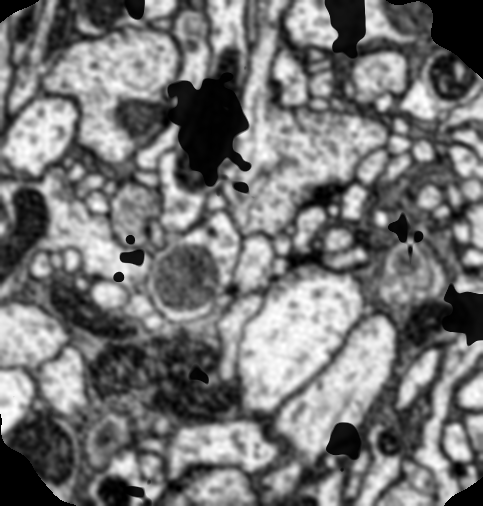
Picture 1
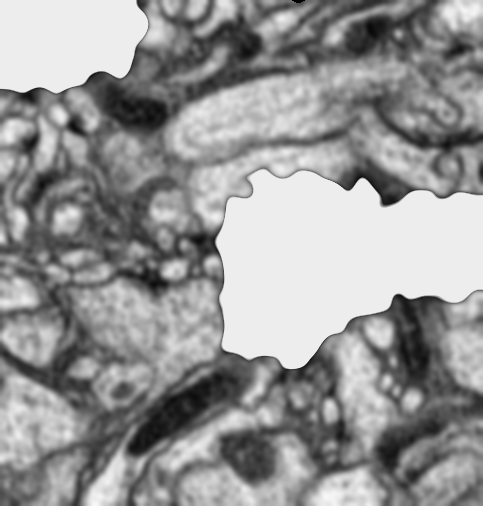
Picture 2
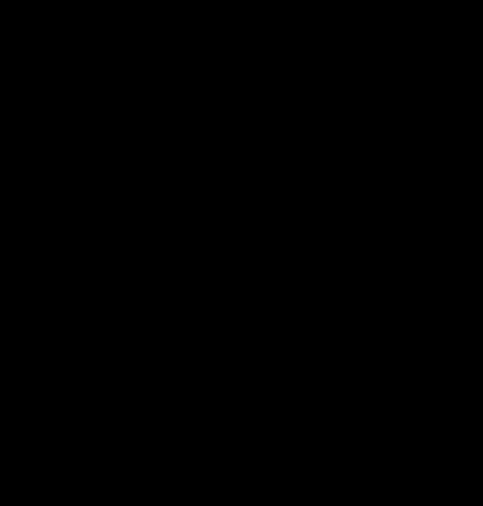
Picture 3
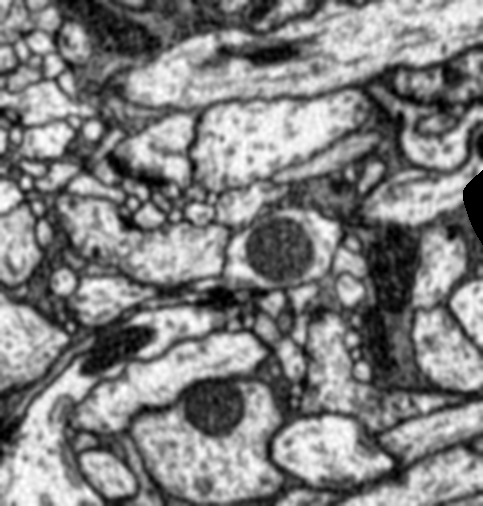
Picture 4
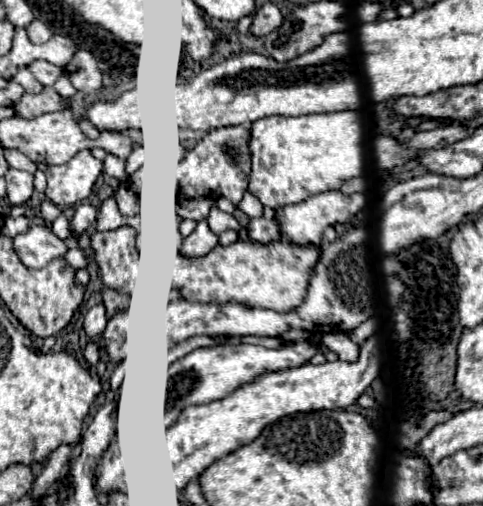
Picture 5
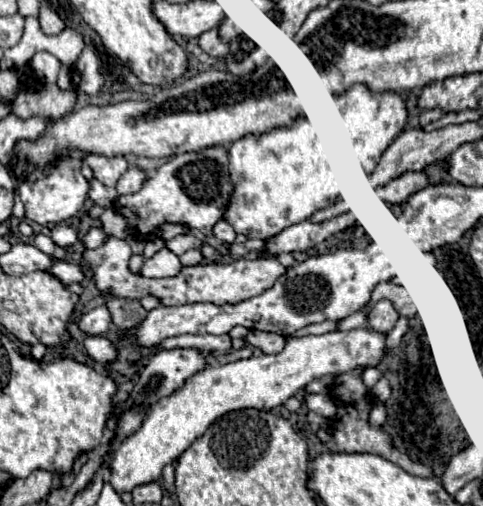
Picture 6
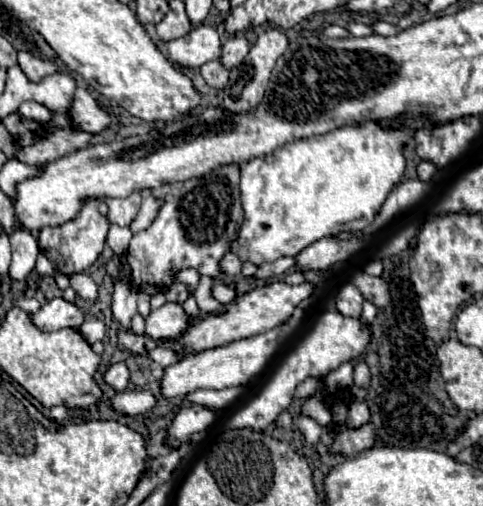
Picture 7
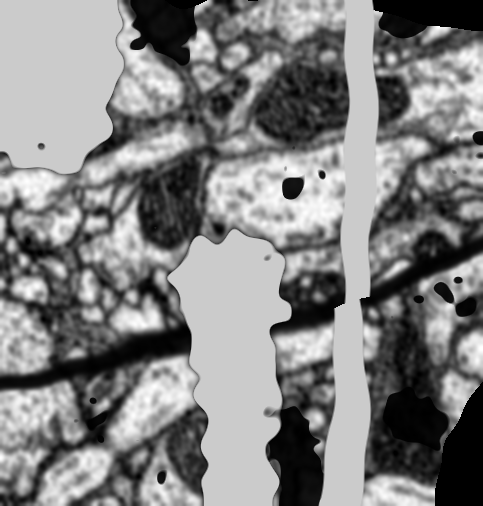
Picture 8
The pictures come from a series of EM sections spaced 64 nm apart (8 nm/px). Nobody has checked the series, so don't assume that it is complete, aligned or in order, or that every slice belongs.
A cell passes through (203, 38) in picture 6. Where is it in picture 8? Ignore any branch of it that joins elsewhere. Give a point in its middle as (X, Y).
(206, 78)

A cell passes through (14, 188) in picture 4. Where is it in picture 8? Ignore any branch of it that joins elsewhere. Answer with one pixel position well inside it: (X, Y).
(35, 290)

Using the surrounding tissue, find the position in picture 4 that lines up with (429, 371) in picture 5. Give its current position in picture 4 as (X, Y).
(399, 355)

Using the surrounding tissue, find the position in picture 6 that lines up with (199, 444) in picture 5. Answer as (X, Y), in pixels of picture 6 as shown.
(170, 433)

